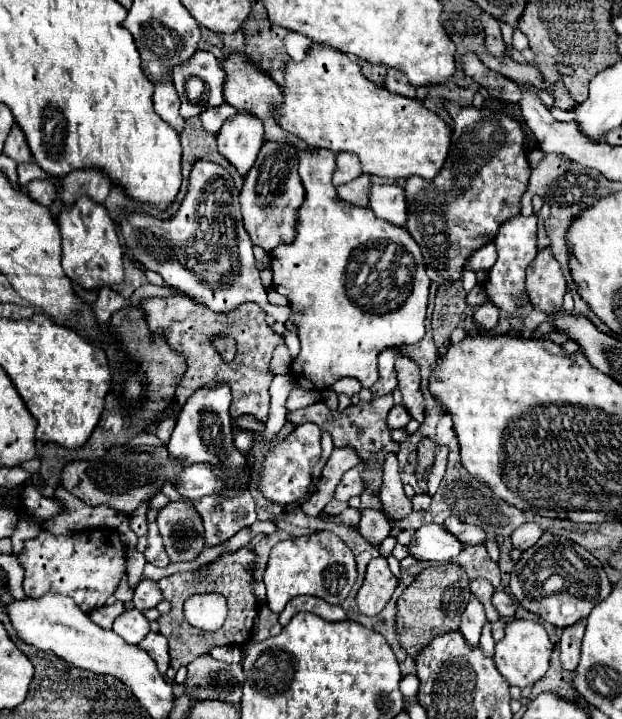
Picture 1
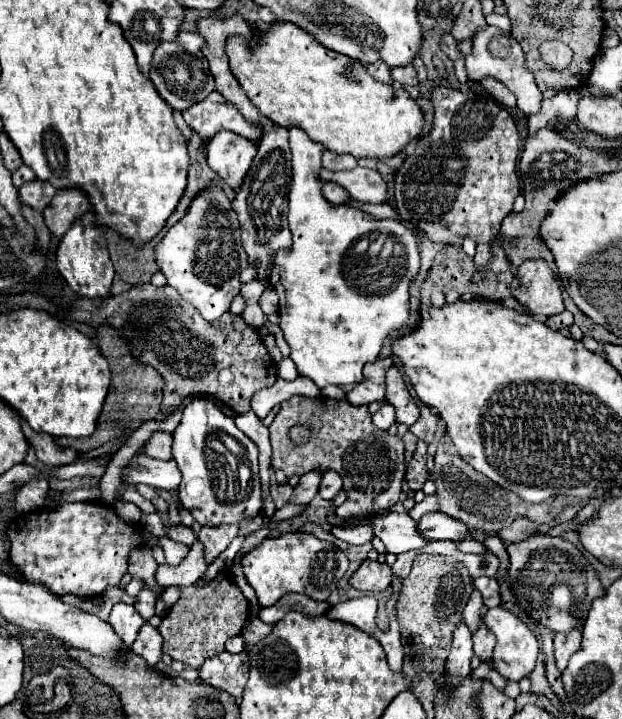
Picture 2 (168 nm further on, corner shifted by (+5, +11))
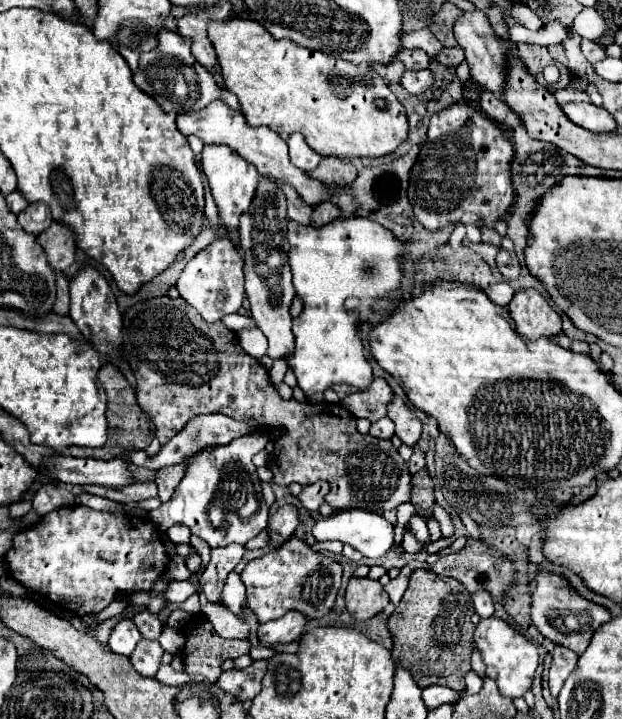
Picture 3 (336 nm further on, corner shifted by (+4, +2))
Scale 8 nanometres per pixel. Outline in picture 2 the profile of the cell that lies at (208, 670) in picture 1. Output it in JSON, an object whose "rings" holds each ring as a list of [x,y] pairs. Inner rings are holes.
{"rings":[[[221,652],[215,658],[207,658],[199,666],[199,682],[209,684],[217,690],[229,692],[231,696],[241,696],[247,682],[247,652],[231,654]]]}

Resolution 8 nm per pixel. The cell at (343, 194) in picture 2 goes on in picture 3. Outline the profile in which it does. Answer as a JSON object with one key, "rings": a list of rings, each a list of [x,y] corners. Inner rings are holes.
{"rings":[[[324,201],[324,203],[320,203],[320,205],[314,207],[310,225],[318,229],[318,227],[328,225],[328,223],[332,223],[334,219],[338,219],[338,215],[340,215],[340,209],[338,209],[332,201]]]}

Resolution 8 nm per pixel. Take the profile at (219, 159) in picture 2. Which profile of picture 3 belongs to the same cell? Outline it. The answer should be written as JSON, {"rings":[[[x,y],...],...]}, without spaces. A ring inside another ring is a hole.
{"rings":[[[204,145],[204,151],[200,155],[202,171],[208,177],[208,187],[212,191],[214,203],[218,207],[218,215],[222,219],[222,225],[230,231],[238,231],[238,217],[246,213],[252,205],[256,187],[258,187],[258,171],[248,161],[242,161],[234,149],[226,149],[226,145]]]}

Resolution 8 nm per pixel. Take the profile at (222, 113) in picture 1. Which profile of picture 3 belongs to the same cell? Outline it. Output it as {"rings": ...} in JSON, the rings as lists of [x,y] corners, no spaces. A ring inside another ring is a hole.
{"rings":[[[212,101],[208,107],[200,109],[200,111],[190,111],[190,113],[178,115],[176,117],[176,127],[186,137],[188,135],[196,135],[204,143],[228,145],[234,151],[238,151],[238,155],[242,155],[242,159],[246,159],[248,163],[252,163],[262,177],[282,179],[282,181],[290,183],[298,191],[298,195],[302,197],[302,201],[306,201],[308,205],[316,205],[320,201],[332,199],[332,195],[328,193],[326,185],[322,185],[322,183],[306,177],[304,171],[296,169],[290,163],[290,159],[288,159],[288,145],[280,139],[278,133],[274,133],[268,127],[250,127],[250,125],[246,125],[244,115],[240,111],[232,111],[224,101]]]}

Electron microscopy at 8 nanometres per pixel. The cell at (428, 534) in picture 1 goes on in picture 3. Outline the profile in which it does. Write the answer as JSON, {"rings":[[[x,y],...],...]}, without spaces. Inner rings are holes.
{"rings":[[[344,509],[330,517],[318,519],[312,527],[312,535],[316,541],[342,541],[344,545],[352,545],[356,551],[360,551],[364,557],[382,557],[392,549],[394,543],[394,525],[388,523],[382,515],[370,513],[366,509]]]}

